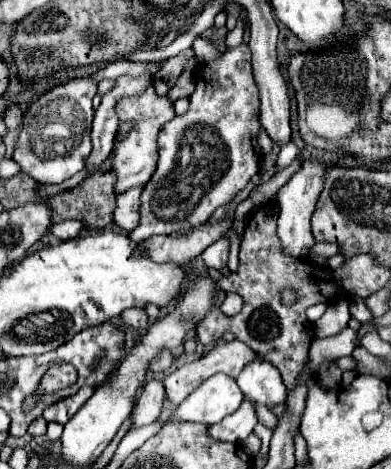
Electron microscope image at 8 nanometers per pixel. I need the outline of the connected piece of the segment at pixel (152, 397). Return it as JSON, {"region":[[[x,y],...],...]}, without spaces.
{"region":[[[150,380],[146,382],[136,408],[132,412],[132,426],[130,428],[138,428],[138,426],[146,426],[158,420],[160,412],[162,412],[162,402],[164,402],[164,386],[160,380]]]}

